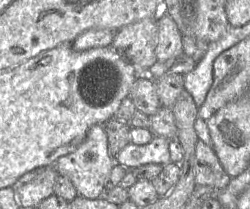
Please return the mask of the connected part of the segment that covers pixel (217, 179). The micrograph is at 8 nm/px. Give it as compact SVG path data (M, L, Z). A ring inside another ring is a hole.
M198 139L195 146L195 183L226 188L231 177L223 169L213 148Z

